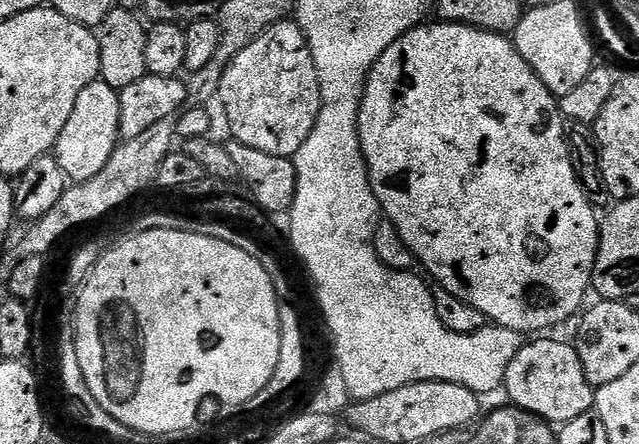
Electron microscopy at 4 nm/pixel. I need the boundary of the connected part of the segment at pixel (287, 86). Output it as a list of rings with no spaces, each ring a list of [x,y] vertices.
[[[290,18],[282,19],[269,25],[254,41],[245,45],[221,77],[217,103],[223,106],[223,115],[231,130],[230,138],[234,142],[249,145],[249,149],[261,149],[261,153],[273,153],[273,157],[291,159],[297,149],[305,145],[305,137],[313,133],[313,125],[321,109],[321,89],[317,69],[313,65],[313,53],[307,47],[307,39],[299,24]]]

